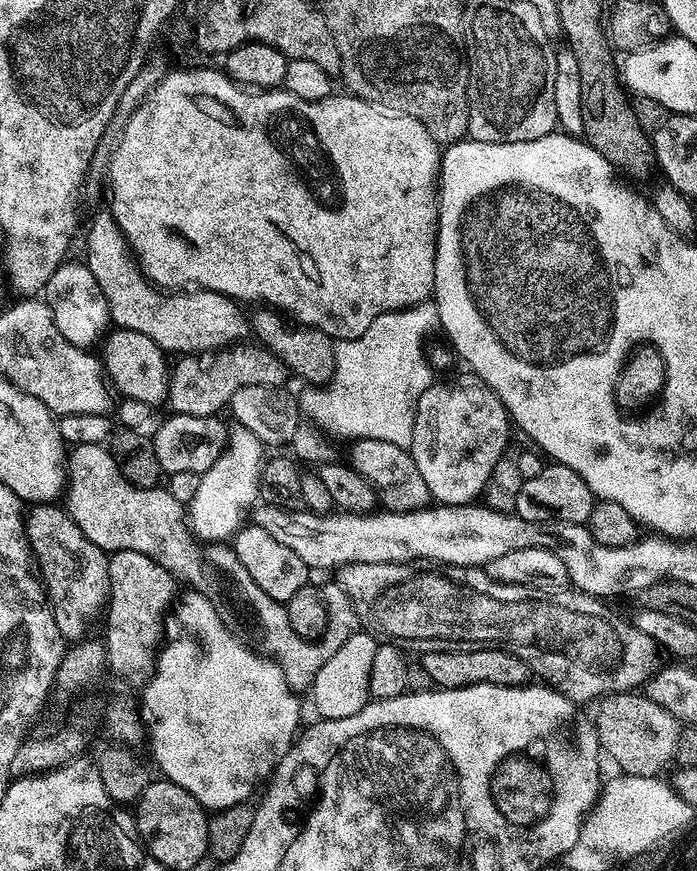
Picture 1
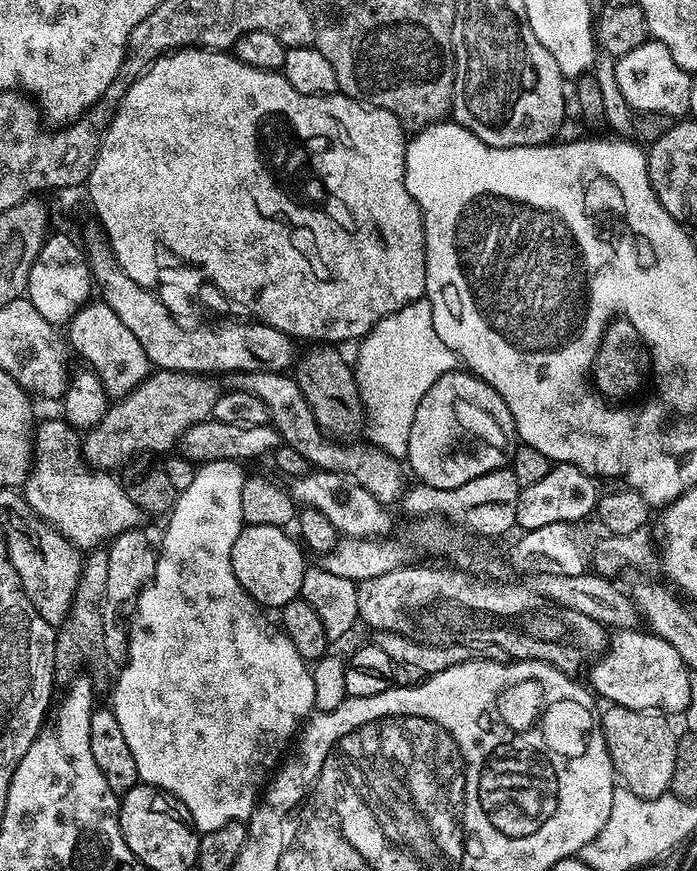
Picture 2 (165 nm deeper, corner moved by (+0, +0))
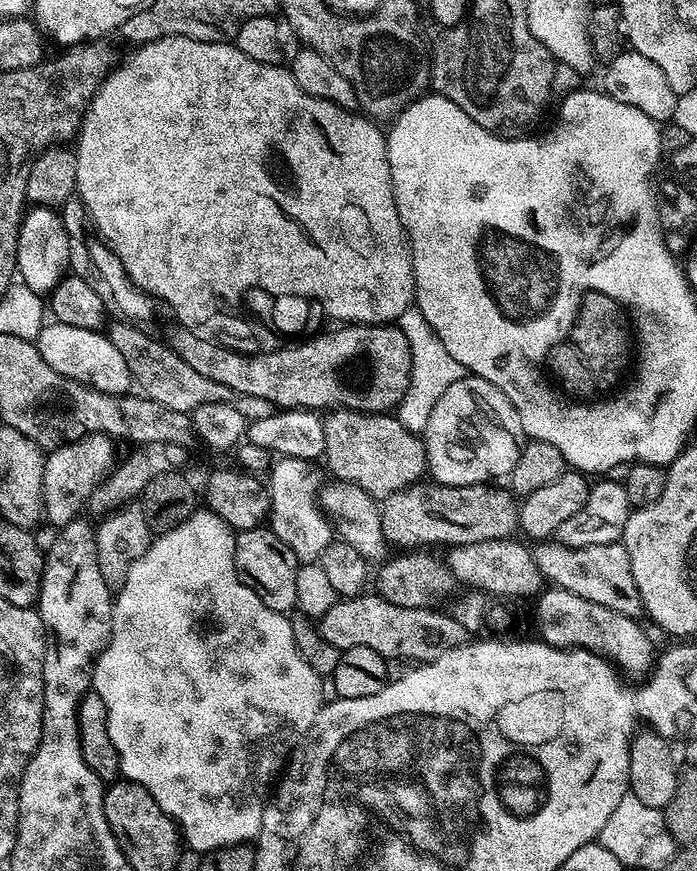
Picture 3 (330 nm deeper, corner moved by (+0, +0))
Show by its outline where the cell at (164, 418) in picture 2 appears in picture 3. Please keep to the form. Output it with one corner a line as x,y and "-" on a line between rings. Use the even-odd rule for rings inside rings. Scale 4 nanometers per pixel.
93,432
47,453
44,461
44,516
55,526
77,519
85,511
90,494
117,463
116,448
103,432

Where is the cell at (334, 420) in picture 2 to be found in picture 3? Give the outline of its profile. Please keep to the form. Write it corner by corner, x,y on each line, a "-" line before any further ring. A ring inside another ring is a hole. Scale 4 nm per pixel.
337,407
323,417
324,454
335,479
345,480
366,494
383,498
425,475
424,443
417,433
406,430
392,414
356,412
353,408

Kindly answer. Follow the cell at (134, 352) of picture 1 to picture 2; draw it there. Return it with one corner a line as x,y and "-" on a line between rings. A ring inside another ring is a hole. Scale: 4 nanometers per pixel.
96,298
81,305
66,325
66,344
85,360
87,367
101,380
109,397
123,398
150,375
150,365
146,350
142,350
138,338
118,319
118,314
110,310
104,301

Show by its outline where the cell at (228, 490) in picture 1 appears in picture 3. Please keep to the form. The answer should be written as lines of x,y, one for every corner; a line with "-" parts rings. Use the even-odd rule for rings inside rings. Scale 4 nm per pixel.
207,510
192,512
181,524
159,533
146,554
142,554
142,558
138,558
134,566
130,566
130,574
126,574
122,587
115,593
112,633
92,671
92,688
102,698
102,702
106,702
110,738
114,742
114,750
118,750
120,755
123,779
146,786
154,802
158,802
165,814
176,821
183,843
201,854
231,844
247,844
260,835
264,806
270,799
270,789
277,783
292,753
315,729
316,719
326,700
324,688
320,685
323,684
322,677
310,670
310,665
303,660
302,654
298,654
298,646
294,646
294,630
288,616
278,610
270,610
270,606
266,606
266,602
262,602
262,598
258,598
254,590
250,590
240,581
234,562
235,545
234,529
222,522
218,514

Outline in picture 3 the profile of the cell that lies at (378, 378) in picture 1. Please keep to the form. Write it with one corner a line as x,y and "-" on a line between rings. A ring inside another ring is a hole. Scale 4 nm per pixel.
413,306
407,312
401,314
398,327
401,334
408,343
408,350
411,356
412,372
408,375
408,388
404,391
398,405
398,419
400,425
406,430
420,434
423,433
426,422
430,416
430,410
442,398
442,394
454,382
458,382
466,375
462,362
450,358
446,346
434,334
434,330
426,322
426,318
419,308

